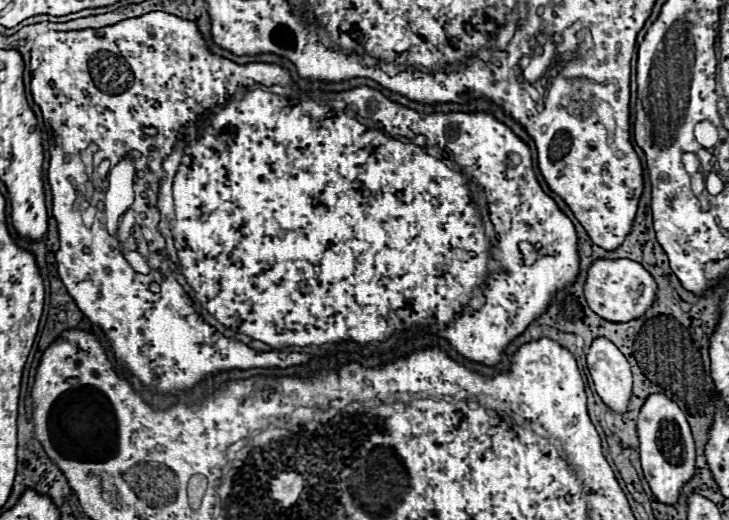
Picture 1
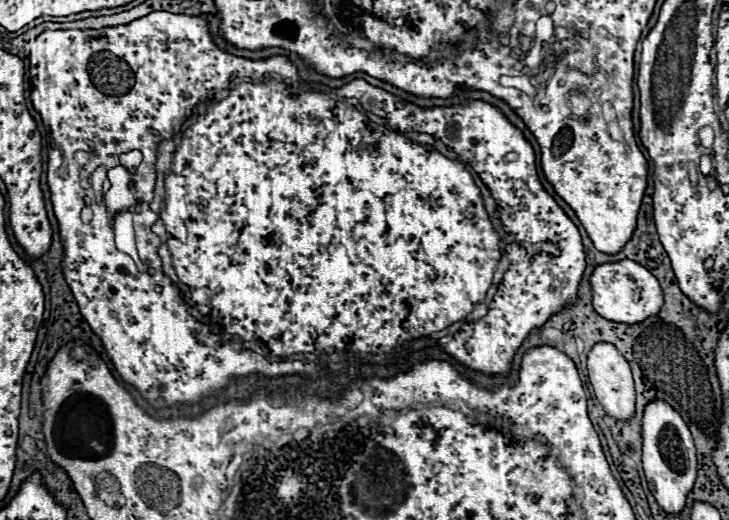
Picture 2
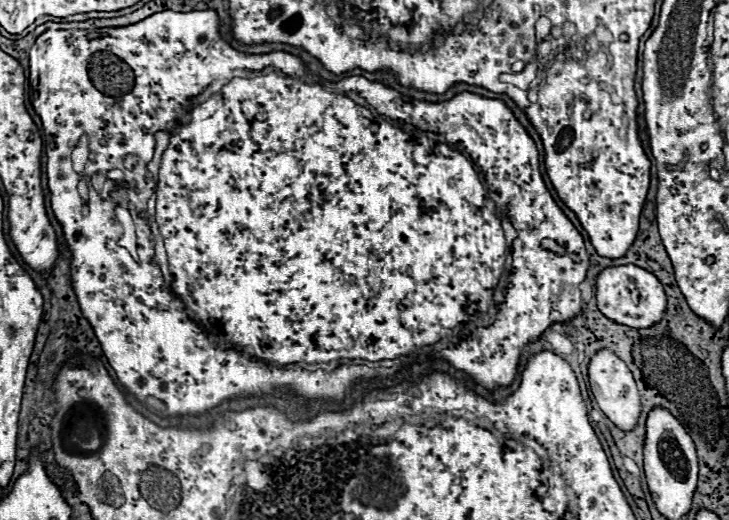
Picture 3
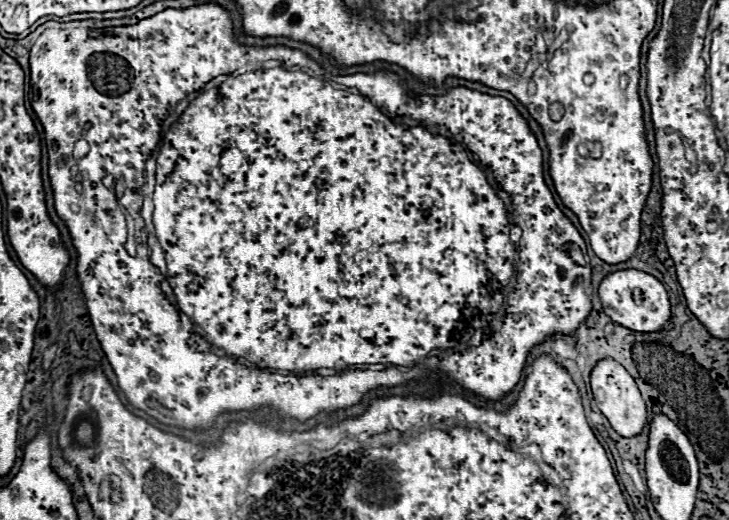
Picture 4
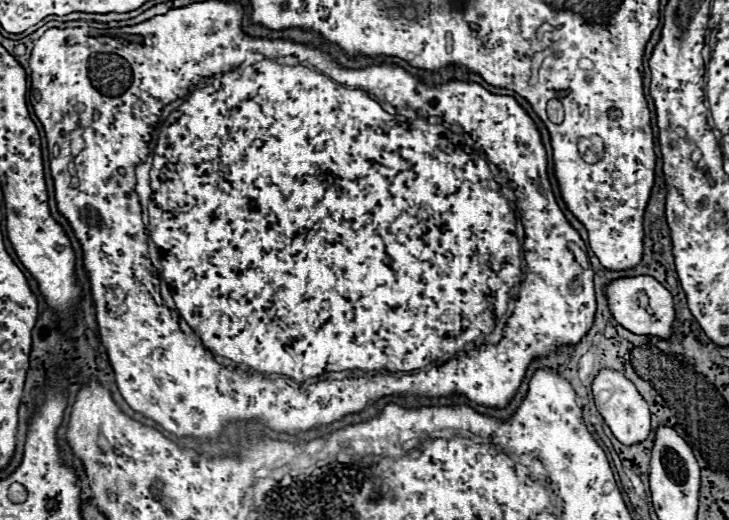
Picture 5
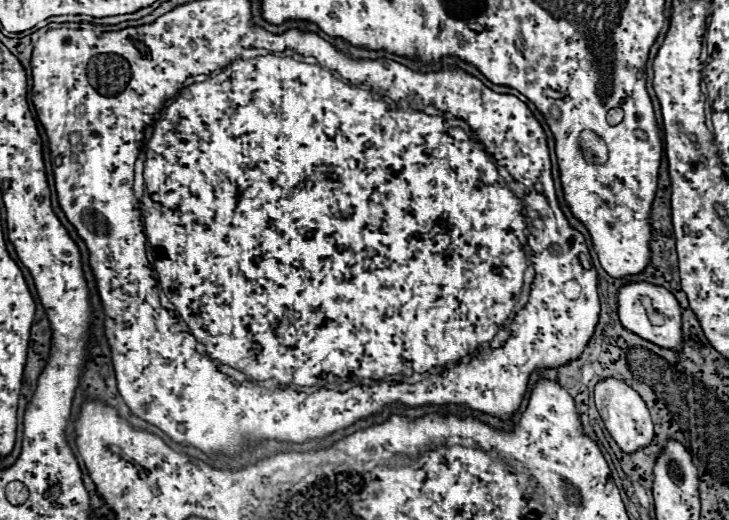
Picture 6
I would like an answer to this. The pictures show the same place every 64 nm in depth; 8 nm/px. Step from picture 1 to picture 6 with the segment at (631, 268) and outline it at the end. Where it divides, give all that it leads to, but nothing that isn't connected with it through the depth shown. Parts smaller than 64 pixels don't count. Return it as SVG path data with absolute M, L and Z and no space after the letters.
M632 282L618 292L618 316L626 330L634 332L636 336L674 352L682 352L684 338L682 338L682 308L678 300L664 288L646 284L646 282Z

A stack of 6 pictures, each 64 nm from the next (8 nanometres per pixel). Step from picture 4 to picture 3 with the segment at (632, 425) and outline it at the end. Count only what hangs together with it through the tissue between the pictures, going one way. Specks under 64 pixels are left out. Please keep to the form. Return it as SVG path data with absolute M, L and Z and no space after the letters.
M600 350L592 362L590 362L590 386L592 386L592 394L600 406L600 410L622 430L622 432L630 432L636 428L640 412L642 412L642 404L640 404L640 394L636 388L636 382L632 378L632 372L628 370L628 366L612 352L608 350Z

